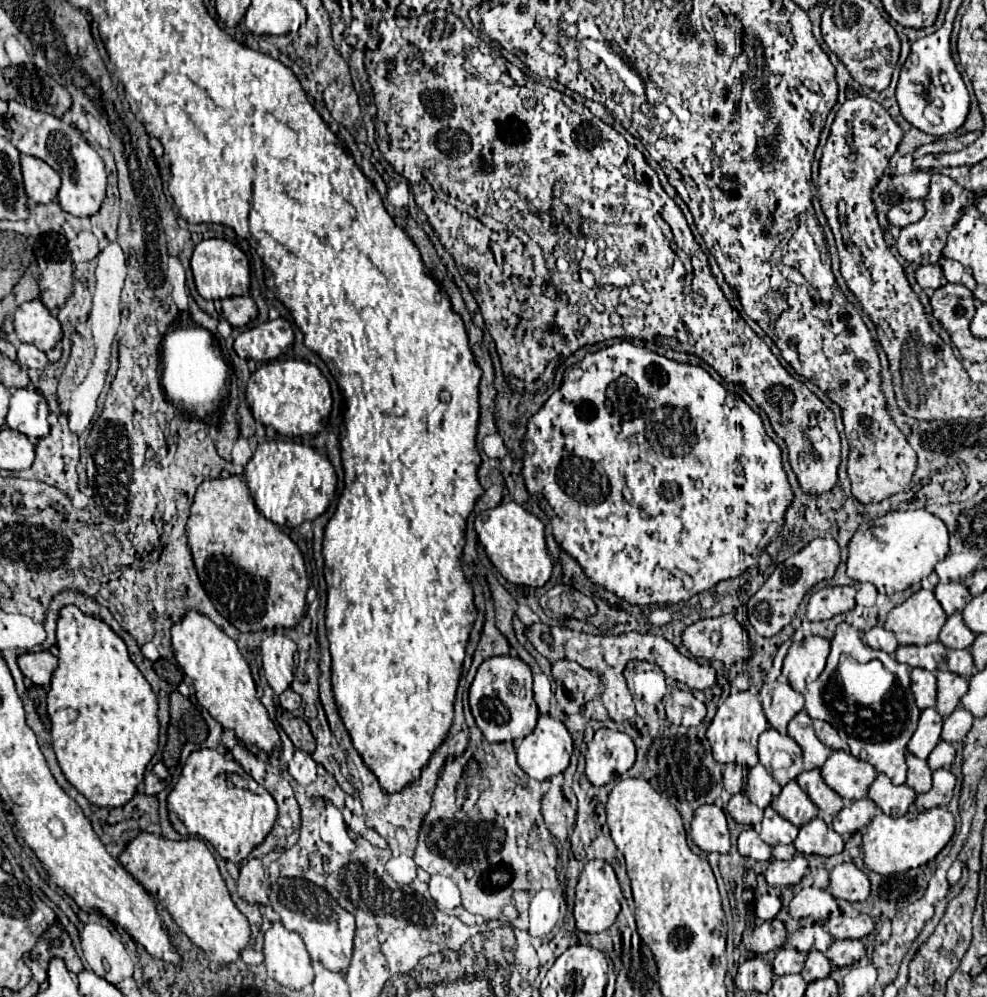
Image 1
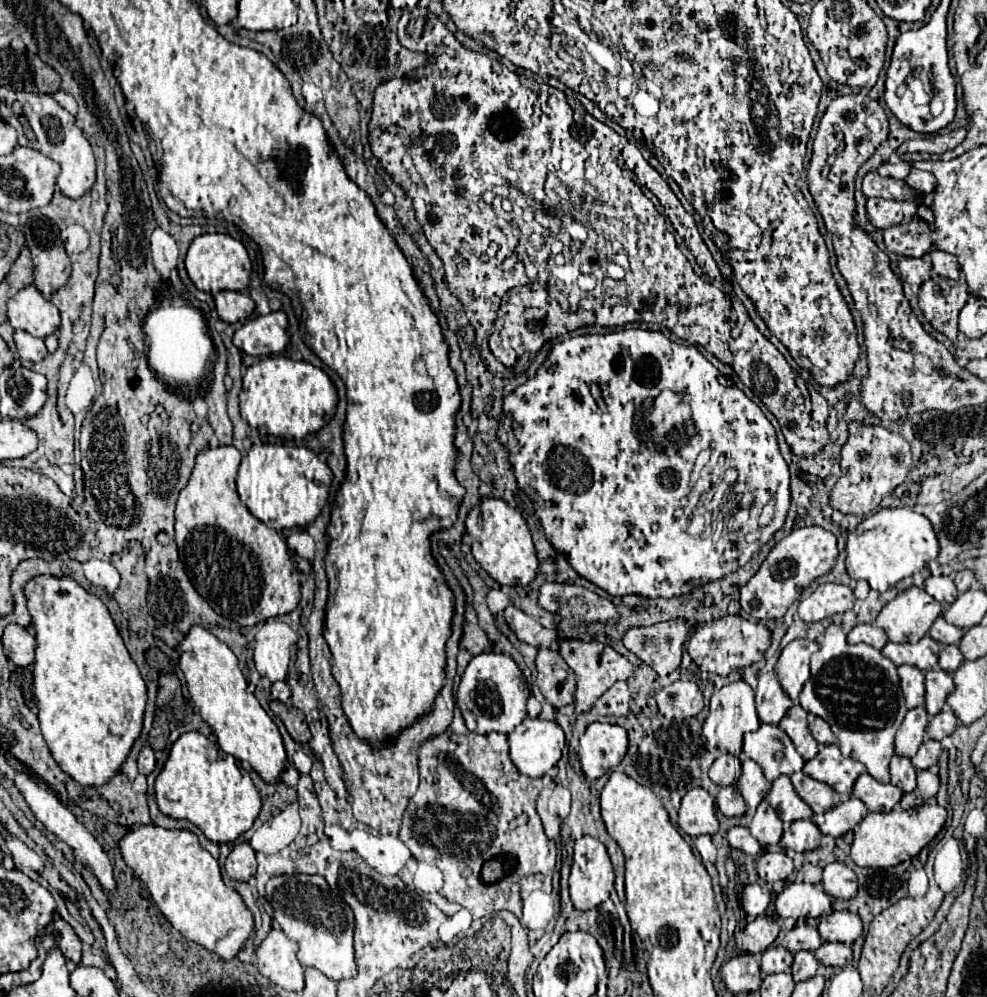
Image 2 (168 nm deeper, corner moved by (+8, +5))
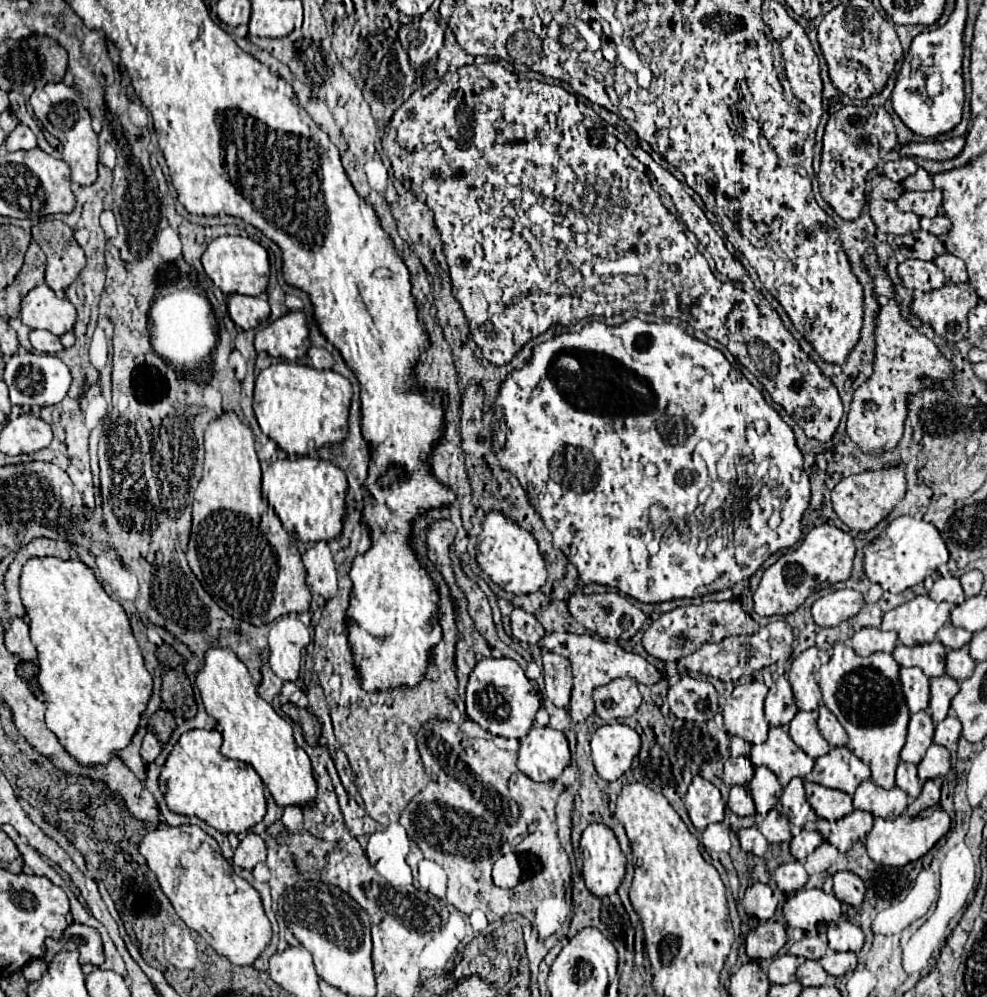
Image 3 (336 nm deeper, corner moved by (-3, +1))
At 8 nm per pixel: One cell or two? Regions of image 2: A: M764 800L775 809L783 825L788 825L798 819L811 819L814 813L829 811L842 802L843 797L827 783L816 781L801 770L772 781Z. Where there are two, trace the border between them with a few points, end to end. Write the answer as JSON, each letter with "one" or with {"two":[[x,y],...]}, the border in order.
{"A":{"two":[[790,776],[792,787],[812,810],[813,814]]}}

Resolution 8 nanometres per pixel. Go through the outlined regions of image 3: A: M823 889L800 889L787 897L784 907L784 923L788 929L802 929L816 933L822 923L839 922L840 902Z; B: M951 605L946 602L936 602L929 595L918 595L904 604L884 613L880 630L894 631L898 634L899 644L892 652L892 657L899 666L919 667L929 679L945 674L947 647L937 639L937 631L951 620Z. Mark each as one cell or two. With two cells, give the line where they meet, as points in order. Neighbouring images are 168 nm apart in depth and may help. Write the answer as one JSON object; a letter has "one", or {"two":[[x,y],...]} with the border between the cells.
{"A":"one","B":{"two":[[936,638],[929,642],[915,643],[911,646],[899,644]]}}

